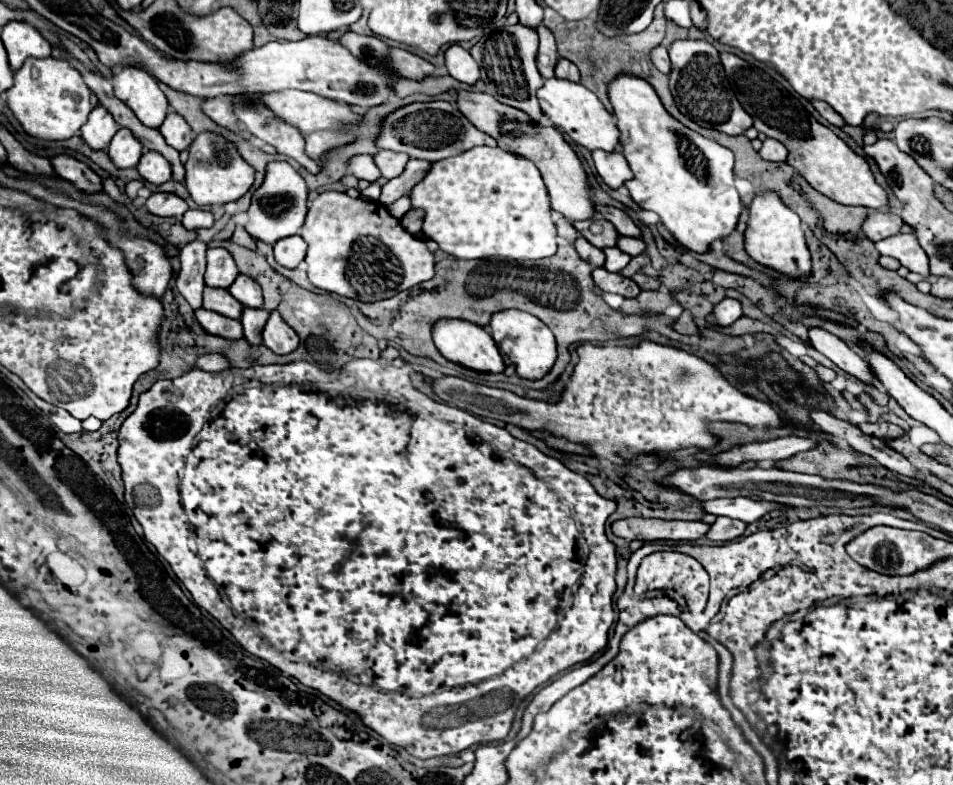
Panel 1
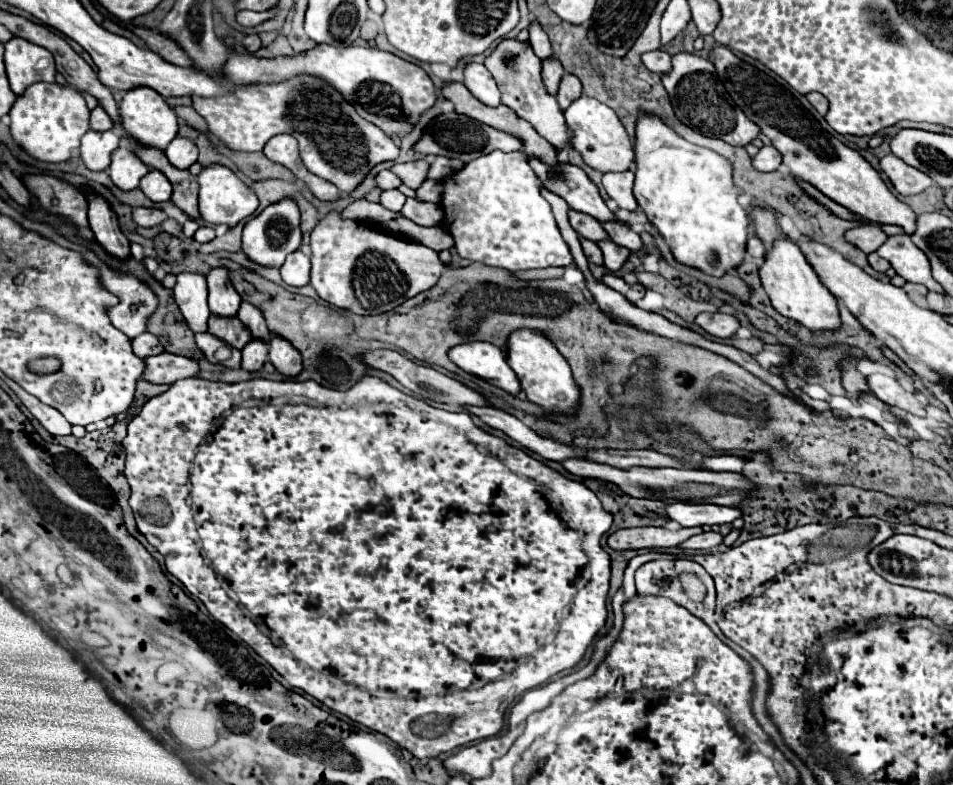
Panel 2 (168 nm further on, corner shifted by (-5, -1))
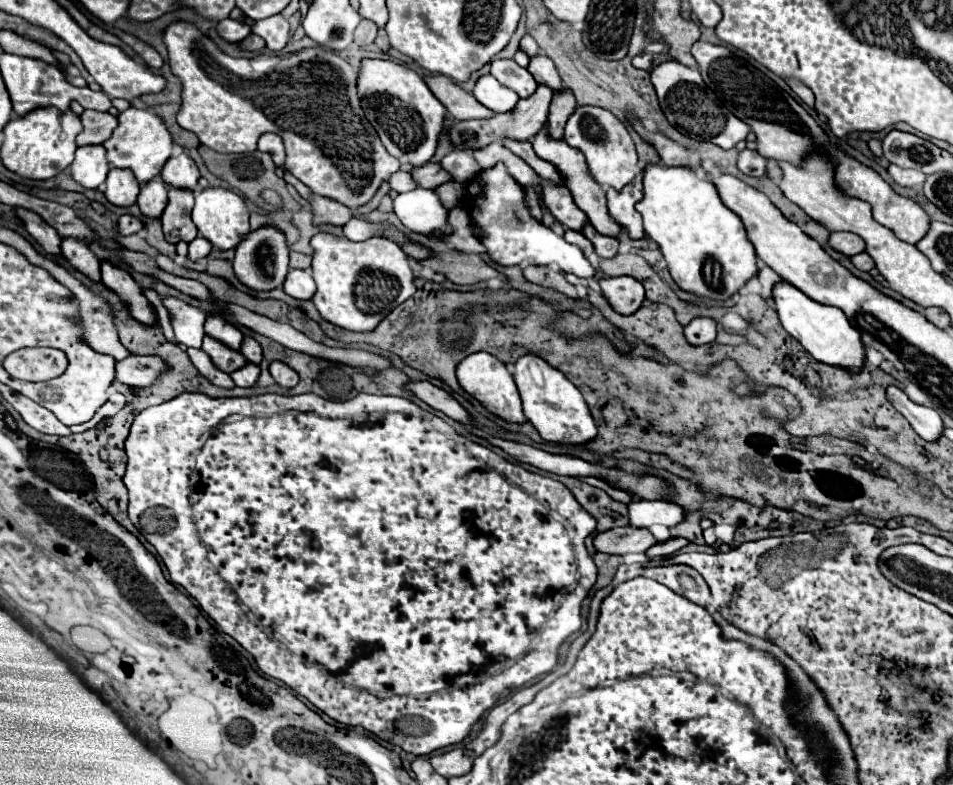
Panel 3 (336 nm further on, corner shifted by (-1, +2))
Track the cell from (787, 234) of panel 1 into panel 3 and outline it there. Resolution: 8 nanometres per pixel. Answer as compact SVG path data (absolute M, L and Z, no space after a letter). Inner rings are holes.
M781 279L773 285L773 303L775 303L775 311L781 319L781 325L787 329L789 335L793 335L797 341L801 341L801 345L807 349L807 353L811 357L815 357L821 363L839 365L839 367L845 367L851 371L861 369L863 357L865 357L863 345L861 345L861 335L857 333L857 329L853 329L849 325L849 321L841 313L841 309L813 301L811 297L801 293L801 289L797 289L795 285L791 285L785 279Z

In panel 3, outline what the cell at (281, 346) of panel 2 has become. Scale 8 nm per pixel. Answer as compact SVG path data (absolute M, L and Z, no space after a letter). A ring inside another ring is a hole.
M271 361L271 365L269 365L269 371L271 371L271 375L273 375L273 379L279 383L279 385L283 385L283 387L295 387L297 385L297 381L299 381L299 375L297 375L297 371L293 371L289 365L285 365L283 361Z

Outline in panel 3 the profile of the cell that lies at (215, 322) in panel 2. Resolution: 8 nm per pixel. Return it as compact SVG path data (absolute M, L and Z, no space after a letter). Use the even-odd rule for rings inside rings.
M205 335L203 349L205 349L205 353L209 353L209 357L213 357L213 363L217 367L221 367L221 371L225 371L225 373L233 373L233 369L239 369L239 365L245 365L245 357L239 349L231 349L215 337Z

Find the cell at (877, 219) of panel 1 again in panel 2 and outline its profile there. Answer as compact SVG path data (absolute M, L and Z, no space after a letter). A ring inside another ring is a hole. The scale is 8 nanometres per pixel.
M867 224L867 226L855 226L849 232L845 232L845 240L865 254L875 252L883 242L885 242L885 232L879 230L877 224Z

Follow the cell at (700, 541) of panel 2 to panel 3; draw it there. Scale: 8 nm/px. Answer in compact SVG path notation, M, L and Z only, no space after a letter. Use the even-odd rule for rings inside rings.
M671 537L671 539L663 541L663 543L653 545L645 555L647 555L649 559L655 559L655 557L669 557L669 555L673 555L675 551L679 551L679 549L685 547L685 545L689 545L687 539L683 539L683 537Z

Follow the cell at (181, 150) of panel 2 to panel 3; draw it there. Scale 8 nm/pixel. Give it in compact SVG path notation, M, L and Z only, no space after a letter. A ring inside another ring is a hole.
M179 153L177 157L169 157L169 161L163 165L161 177L167 185L195 189L199 179L199 169L187 153Z

